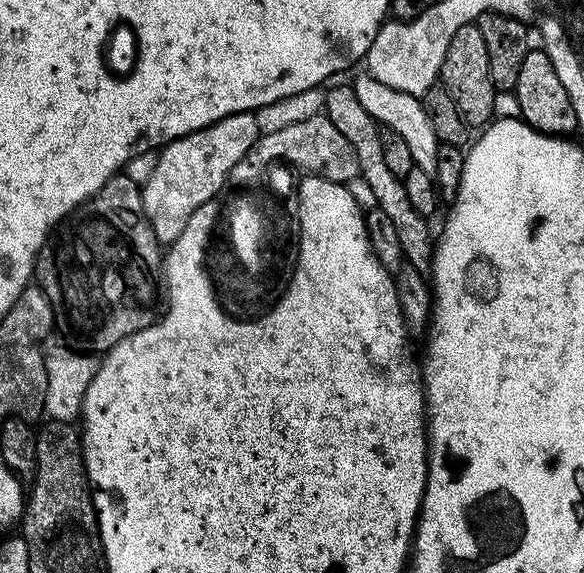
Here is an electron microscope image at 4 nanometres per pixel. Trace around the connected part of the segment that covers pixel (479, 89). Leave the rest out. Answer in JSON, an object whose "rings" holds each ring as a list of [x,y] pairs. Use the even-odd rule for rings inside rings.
{"rings":[[[479,24],[458,27],[454,39],[450,39],[450,47],[446,47],[446,59],[442,59],[438,81],[450,95],[450,99],[454,99],[458,115],[462,115],[469,127],[484,127],[493,120],[492,112],[496,109],[498,90],[492,86],[490,58],[486,56],[486,42],[482,39]]]}

